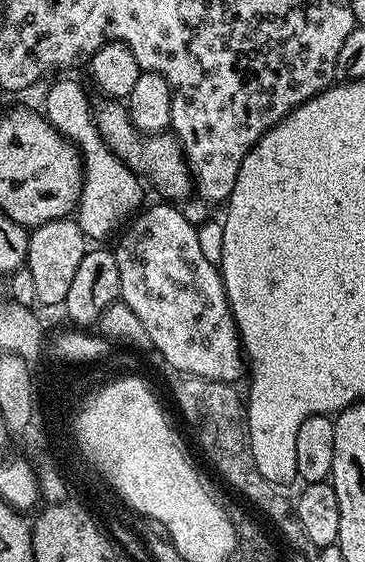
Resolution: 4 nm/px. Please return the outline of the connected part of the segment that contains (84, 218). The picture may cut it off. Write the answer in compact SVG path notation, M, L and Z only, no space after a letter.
M69 78L55 83L45 94L45 107L43 107L45 119L68 142L73 143L78 154L81 155L83 177L81 194L77 198L75 219L86 239L93 241L94 238L95 241L101 242L104 238L111 237L113 233L116 235L142 209L141 183L143 182L104 142L96 126L94 111L94 103L89 103L84 88Z

